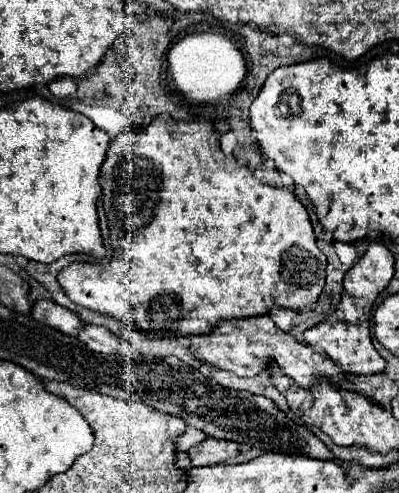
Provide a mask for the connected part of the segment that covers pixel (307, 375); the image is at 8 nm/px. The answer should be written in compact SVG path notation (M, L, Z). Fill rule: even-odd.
M263 314L263 318L227 318L227 322L219 322L219 326L211 330L211 334L193 334L185 338L189 340L189 352L197 360L233 372L237 376L257 376L269 360L275 360L283 374L303 388L311 386L319 376L329 378L331 384L339 384L343 380L343 370L337 364L333 364L315 348L303 346L291 334L279 330L269 314Z

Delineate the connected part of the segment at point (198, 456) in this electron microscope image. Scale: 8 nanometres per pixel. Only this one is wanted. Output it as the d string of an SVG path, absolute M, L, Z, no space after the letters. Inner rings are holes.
M207 438L201 444L189 448L187 454L191 458L191 466L213 466L239 456L239 444L231 440L223 442L219 438Z

